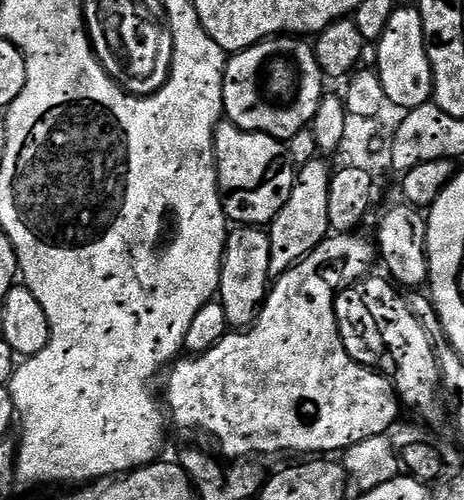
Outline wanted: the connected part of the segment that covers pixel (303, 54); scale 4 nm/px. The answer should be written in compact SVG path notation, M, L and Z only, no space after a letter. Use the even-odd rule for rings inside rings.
M303 37L265 39L244 51L234 52L223 70L223 110L226 118L243 131L265 133L280 141L289 141L301 130L310 128L325 94L325 76L317 63L314 46Z

